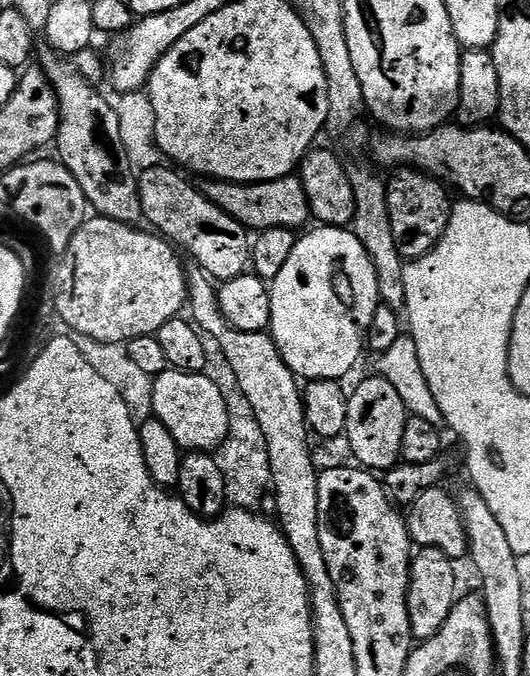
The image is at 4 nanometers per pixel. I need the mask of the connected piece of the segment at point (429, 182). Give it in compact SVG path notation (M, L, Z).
M404 166L396 174L393 180L387 181L390 226L394 226L394 242L398 242L398 254L407 262L422 258L434 250L442 234L446 234L454 200L448 197L444 189L447 187L427 172Z

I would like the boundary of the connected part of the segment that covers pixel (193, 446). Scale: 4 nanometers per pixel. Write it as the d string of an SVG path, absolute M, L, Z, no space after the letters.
M169 370L163 372L161 376L155 377L153 410L155 419L160 420L162 426L166 426L166 430L170 430L170 434L174 434L174 442L178 442L178 446L182 450L211 453L219 448L220 443L228 436L228 411L226 402L222 398L222 390L218 390L218 386L214 386L214 382L210 382L210 378L201 373Z

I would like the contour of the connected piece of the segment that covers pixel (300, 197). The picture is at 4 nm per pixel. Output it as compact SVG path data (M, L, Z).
M296 174L263 180L257 184L214 179L209 179L205 184L208 185L203 185L204 196L210 198L210 202L218 206L218 210L226 210L230 218L234 218L244 228L256 234L275 228L303 229L305 227L303 224L309 223L312 214L306 196L306 186Z

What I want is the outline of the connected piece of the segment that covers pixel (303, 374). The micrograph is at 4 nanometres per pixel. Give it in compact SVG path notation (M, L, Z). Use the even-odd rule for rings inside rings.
M316 226L313 229L313 232L305 231L305 236L301 235L297 239L286 266L282 266L278 278L270 281L270 335L286 366L290 366L298 378L305 381L343 381L344 375L359 362L360 355L365 355L368 327L382 303L378 278L362 242L358 242L356 235L348 228Z

